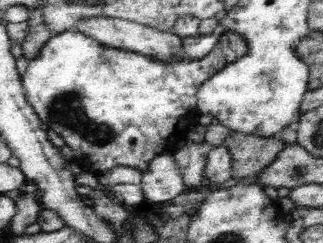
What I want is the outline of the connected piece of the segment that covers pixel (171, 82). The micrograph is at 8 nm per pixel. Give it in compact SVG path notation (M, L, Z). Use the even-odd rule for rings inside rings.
M77 30L55 32L47 39L47 43L43 43L43 47L39 49L39 55L37 55L35 59L30 60L28 67L23 74L22 82L29 103L31 104L31 107L33 107L33 110L35 110L35 114L39 116L39 120L43 121L47 130L53 130L63 138L66 145L73 150L76 161L87 165L84 169L100 174L109 171L117 165L124 165L125 167L139 169L145 173L144 171L148 170L149 164L151 164L153 159L157 159L159 155L174 154L175 151L181 147L182 141L186 139L188 133L187 125L189 124L192 115L196 113L198 91L203 83L205 83L212 75L215 75L215 72L223 69L228 63L233 63L235 60L241 59L248 51L249 44L245 37L233 30L225 31L225 33L219 37L219 41L215 43L213 49L211 49L205 57L191 59L182 56L181 59L167 60L155 59L150 55L143 55L142 53L135 53L134 51L107 47Z

